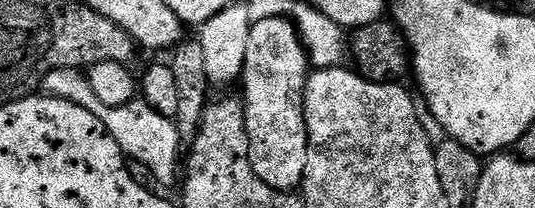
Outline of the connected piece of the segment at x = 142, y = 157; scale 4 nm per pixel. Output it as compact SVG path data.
M80 70L50 72L46 76L42 90L52 98L70 100L74 104L86 108L86 112L94 112L94 116L98 116L98 120L102 120L102 124L108 129L108 134L114 136L125 159L138 164L146 164L146 168L150 168L150 172L154 172L157 187L172 186L175 182L177 185L178 167L182 162L182 150L180 154L182 143L173 119L162 116L140 104L104 106L102 100L98 100L98 96L94 96L94 88L90 88L87 77Z

